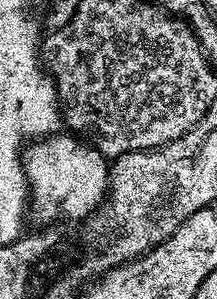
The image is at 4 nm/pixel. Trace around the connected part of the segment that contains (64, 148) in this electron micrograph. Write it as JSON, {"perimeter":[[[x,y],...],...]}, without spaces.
{"perimeter":[[[48,135],[26,150],[23,170],[27,176],[29,209],[39,223],[55,223],[58,217],[86,218],[96,212],[107,195],[109,161],[94,145],[75,135]]]}

